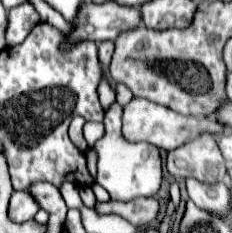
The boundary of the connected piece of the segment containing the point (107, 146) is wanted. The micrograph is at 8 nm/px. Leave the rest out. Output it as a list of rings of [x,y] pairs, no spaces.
[[[114,101],[104,117],[106,135],[96,141],[94,149],[98,151],[98,175],[96,183],[100,183],[108,193],[110,199],[116,201],[132,201],[134,197],[152,197],[162,187],[162,157],[160,149],[152,147],[150,143],[128,143],[124,135],[120,135],[120,115],[122,107]]]

